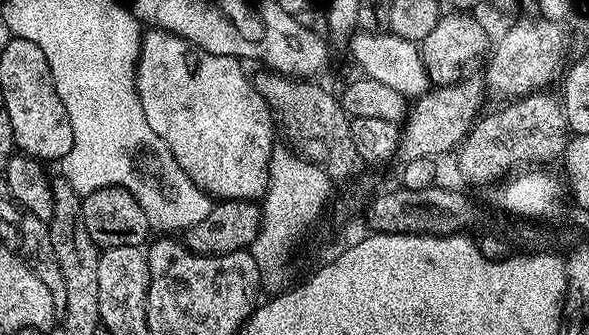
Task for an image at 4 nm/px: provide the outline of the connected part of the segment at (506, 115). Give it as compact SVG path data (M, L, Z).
M535 91L526 97L516 97L499 105L502 105L499 109L491 113L483 112L474 121L456 149L458 173L470 185L486 185L497 177L505 178L521 170L527 163L557 162L566 149L566 113L555 94L553 97L550 91Z

